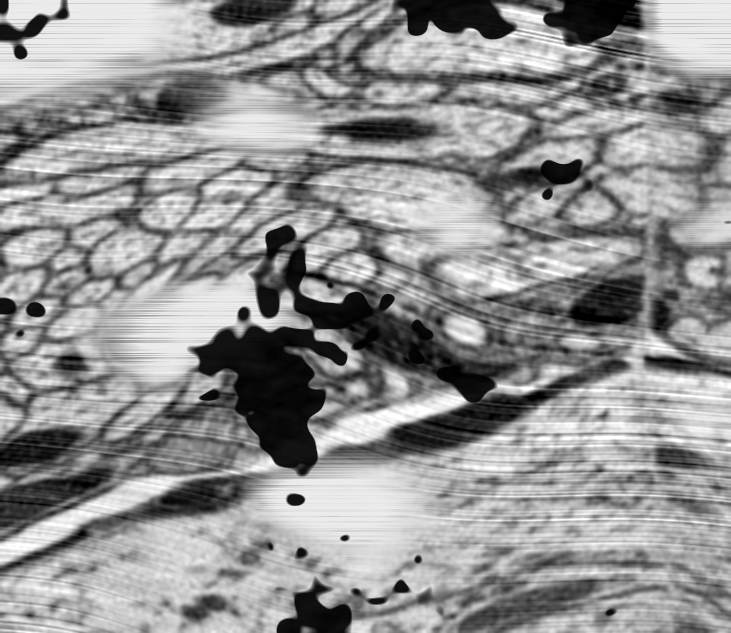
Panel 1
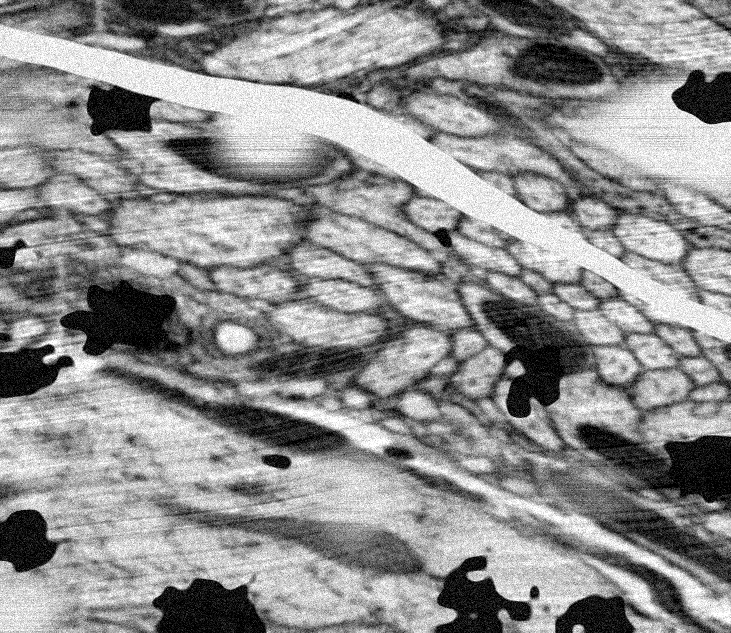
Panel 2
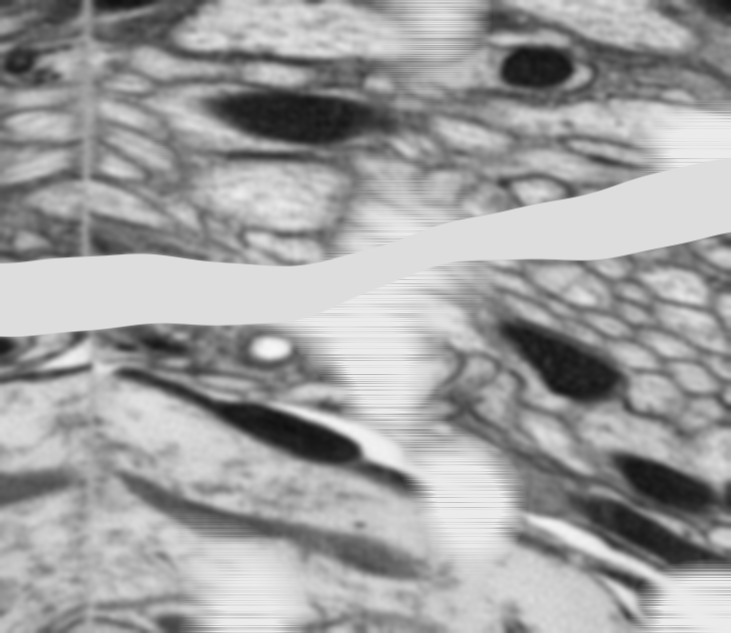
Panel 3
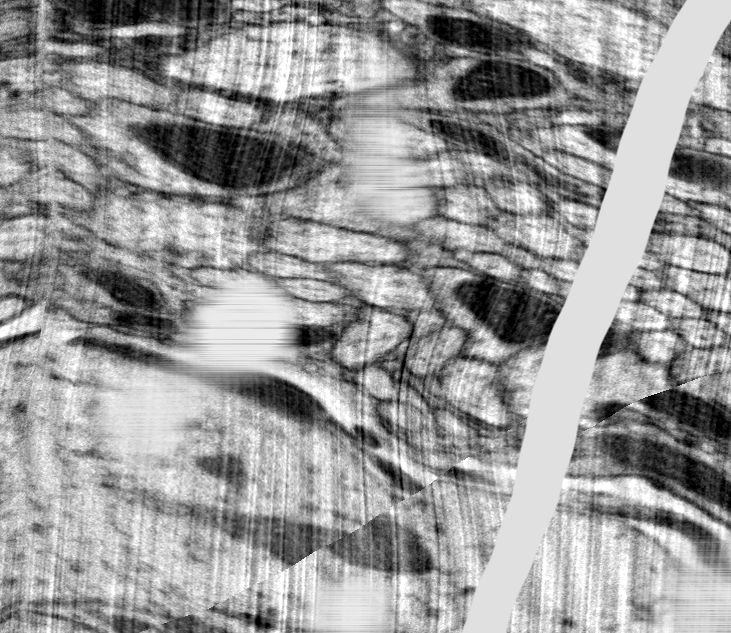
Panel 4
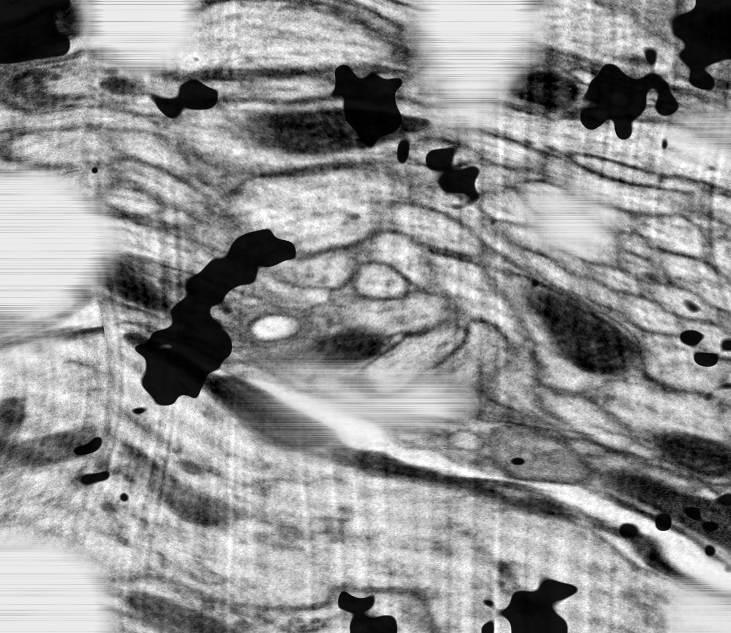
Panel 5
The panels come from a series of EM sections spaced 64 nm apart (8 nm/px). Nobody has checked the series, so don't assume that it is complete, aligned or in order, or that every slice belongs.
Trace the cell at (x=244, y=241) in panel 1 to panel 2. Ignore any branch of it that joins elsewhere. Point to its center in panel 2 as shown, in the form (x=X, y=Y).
(x=357, y=239)

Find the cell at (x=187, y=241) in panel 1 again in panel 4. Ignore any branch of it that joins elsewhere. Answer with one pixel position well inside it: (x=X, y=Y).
(x=460, y=237)

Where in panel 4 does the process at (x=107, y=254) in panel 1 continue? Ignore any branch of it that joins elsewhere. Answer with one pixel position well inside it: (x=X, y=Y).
(x=539, y=234)

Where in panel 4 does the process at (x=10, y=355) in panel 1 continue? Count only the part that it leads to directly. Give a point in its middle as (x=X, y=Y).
(x=701, y=334)

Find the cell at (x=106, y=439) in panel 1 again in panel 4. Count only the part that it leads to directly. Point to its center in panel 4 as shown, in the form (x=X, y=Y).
(x=472, y=385)

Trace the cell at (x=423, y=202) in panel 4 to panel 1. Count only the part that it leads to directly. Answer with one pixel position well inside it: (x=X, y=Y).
(x=239, y=183)

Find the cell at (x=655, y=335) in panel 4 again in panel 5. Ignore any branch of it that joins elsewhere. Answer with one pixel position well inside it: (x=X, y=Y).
(x=687, y=364)

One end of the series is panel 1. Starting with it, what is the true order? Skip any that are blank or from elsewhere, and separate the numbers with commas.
1, 5, 3, 2, 4

